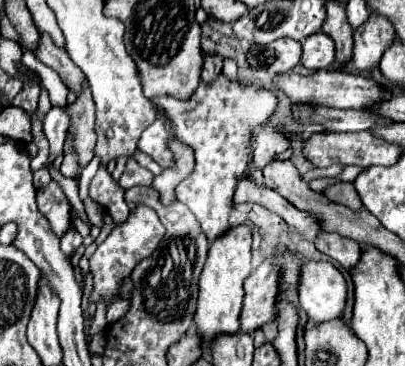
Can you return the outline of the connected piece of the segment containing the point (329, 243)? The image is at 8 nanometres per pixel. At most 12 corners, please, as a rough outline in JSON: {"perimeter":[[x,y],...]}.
{"perimeter":[[329,233],[315,245],[347,271],[357,267],[361,247]]}

